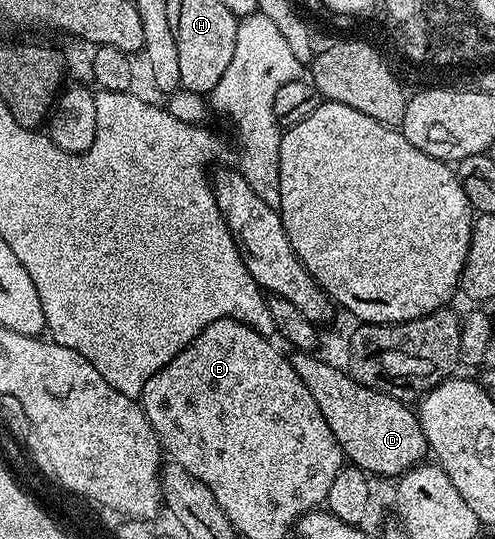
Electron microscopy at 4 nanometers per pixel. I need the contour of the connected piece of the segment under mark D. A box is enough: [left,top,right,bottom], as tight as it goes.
[288,351,427,478]

